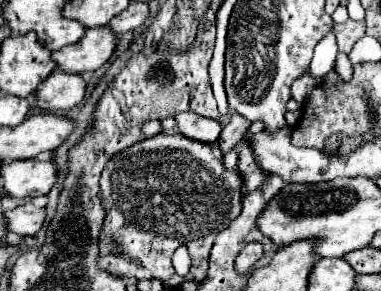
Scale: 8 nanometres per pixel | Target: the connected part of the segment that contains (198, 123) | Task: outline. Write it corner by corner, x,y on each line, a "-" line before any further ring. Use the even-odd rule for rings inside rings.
183,112
183,114
177,114
175,120
179,124
181,134
187,138
193,138
197,142
209,142
209,144
219,140
221,124
213,118
201,118
199,114

